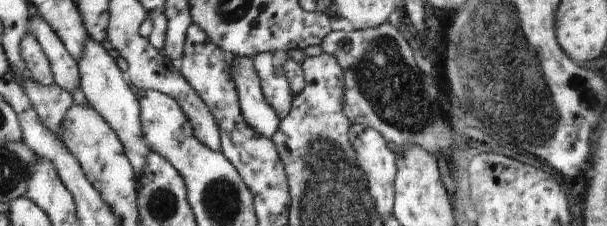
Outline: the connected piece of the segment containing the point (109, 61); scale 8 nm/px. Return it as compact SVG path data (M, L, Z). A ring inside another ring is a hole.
M87 38L78 64L79 70L82 72L81 90L85 94L88 104L93 106L115 131L115 134L118 134L124 153L138 177L145 171L150 146L146 143L142 132L140 102L136 94L133 94L133 91L125 83L122 72L117 67L117 62L113 56L110 56L108 50L98 41Z

